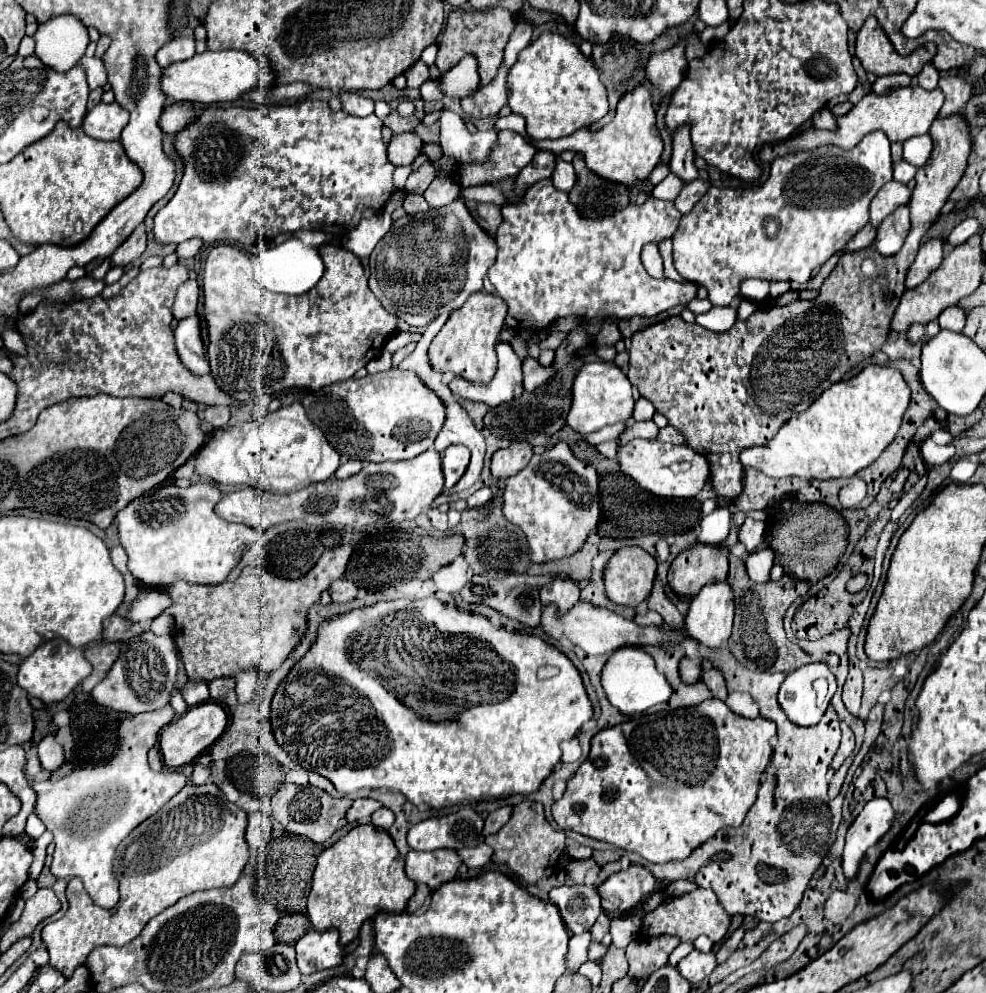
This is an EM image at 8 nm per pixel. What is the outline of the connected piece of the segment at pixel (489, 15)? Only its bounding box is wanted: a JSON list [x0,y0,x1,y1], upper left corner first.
[437,8,515,86]

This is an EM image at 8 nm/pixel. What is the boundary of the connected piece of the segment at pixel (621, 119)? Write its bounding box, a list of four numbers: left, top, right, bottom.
[531,86,663,188]

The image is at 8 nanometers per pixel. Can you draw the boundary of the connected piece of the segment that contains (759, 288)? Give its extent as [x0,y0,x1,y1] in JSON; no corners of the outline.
[741,280,769,302]

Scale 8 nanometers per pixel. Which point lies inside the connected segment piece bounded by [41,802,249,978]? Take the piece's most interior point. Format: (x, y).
(216, 863)

